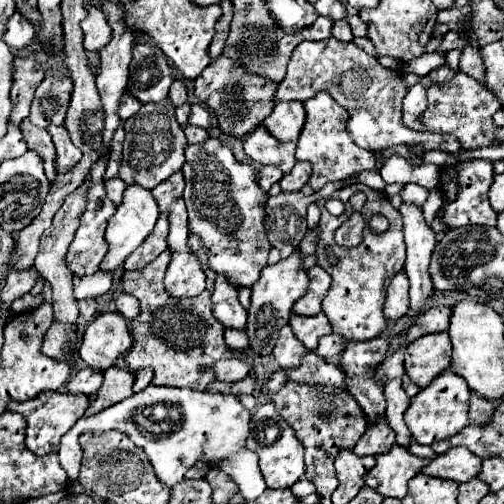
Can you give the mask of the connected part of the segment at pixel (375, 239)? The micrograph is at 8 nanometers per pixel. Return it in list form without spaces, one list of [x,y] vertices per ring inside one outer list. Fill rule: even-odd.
[[[351,184],[339,192],[333,194],[333,198],[339,198],[345,204],[345,212],[341,216],[331,216],[325,208],[327,198],[319,198],[315,204],[321,210],[321,222],[319,222],[319,240],[317,240],[317,264],[327,270],[333,276],[331,288],[327,296],[323,298],[323,312],[329,318],[329,324],[335,334],[341,334],[349,342],[365,342],[371,338],[377,338],[383,328],[387,326],[383,318],[383,300],[387,294],[387,286],[391,278],[405,268],[405,242],[403,242],[403,224],[401,224],[401,214],[391,206],[389,196],[379,190],[371,190],[365,184]],[[355,192],[363,192],[367,196],[367,204],[361,210],[365,214],[365,222],[371,220],[373,214],[383,214],[389,218],[391,228],[383,234],[373,234],[369,228],[363,232],[363,242],[357,248],[343,248],[335,244],[335,230],[337,224],[343,224],[351,214],[353,206],[349,204],[349,198]],[[325,246],[333,248],[333,254],[325,254]]]

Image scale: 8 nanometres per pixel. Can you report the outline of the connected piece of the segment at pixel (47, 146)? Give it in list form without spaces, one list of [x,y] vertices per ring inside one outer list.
[[[25,118],[21,122],[21,132],[23,132],[23,138],[25,138],[29,150],[35,150],[41,156],[41,160],[45,164],[45,174],[53,182],[55,176],[57,176],[55,164],[53,164],[53,160],[55,160],[55,146],[53,146],[53,140],[51,140],[49,132],[43,130],[43,128],[33,126],[29,118]]]

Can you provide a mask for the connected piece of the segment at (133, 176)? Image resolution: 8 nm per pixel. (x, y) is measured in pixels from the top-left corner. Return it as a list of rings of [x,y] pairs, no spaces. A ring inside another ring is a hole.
[[[169,98],[157,102],[157,104],[143,104],[141,110],[127,118],[123,122],[125,126],[125,142],[123,142],[123,160],[121,160],[121,166],[119,166],[119,178],[125,182],[125,184],[141,184],[143,188],[155,188],[159,182],[167,180],[167,176],[171,176],[173,172],[181,170],[181,166],[185,164],[185,146],[187,146],[187,138],[181,130],[181,126],[177,124],[175,120],[175,108],[173,104],[169,104]]]

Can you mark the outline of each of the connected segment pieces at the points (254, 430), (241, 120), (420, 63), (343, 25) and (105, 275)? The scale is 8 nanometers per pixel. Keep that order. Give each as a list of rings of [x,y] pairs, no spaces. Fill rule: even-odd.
[[[271,402],[265,406],[257,406],[257,408],[259,410],[251,418],[251,434],[249,434],[247,446],[259,454],[259,468],[261,468],[267,488],[291,488],[297,480],[303,478],[303,472],[305,472],[303,446]]]
[[[219,56],[197,76],[195,80],[195,96],[215,114],[219,130],[231,138],[243,138],[247,132],[255,130],[273,110],[273,92],[277,92],[277,84],[273,80],[265,80],[263,76],[253,76],[237,64],[237,60]]]
[[[431,52],[431,54],[423,54],[423,56],[415,58],[409,64],[403,64],[403,72],[413,72],[417,76],[427,76],[431,70],[435,70],[441,64],[445,64],[445,56],[439,54],[439,52]]]
[[[343,18],[343,20],[335,20],[335,24],[333,24],[333,36],[337,38],[337,40],[341,40],[341,42],[353,42],[353,32],[351,32],[351,26],[349,26],[349,22]]]
[[[95,272],[93,276],[81,276],[75,278],[75,298],[97,298],[105,294],[111,288],[113,282],[113,272]]]

